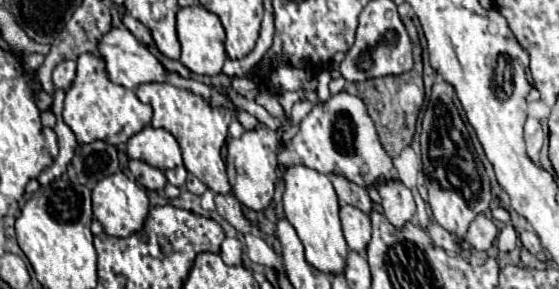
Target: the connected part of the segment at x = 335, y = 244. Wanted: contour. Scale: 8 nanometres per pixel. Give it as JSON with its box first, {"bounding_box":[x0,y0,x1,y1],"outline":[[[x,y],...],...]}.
{"bounding_box":[283,165,349,273],"outline":[[[293,165],[287,167],[283,174],[283,211],[289,223],[293,223],[303,247],[307,261],[325,273],[343,273],[345,269],[345,255],[349,251],[341,221],[339,221],[339,203],[335,189],[327,175],[321,175],[319,171],[313,171],[309,167]]]}

